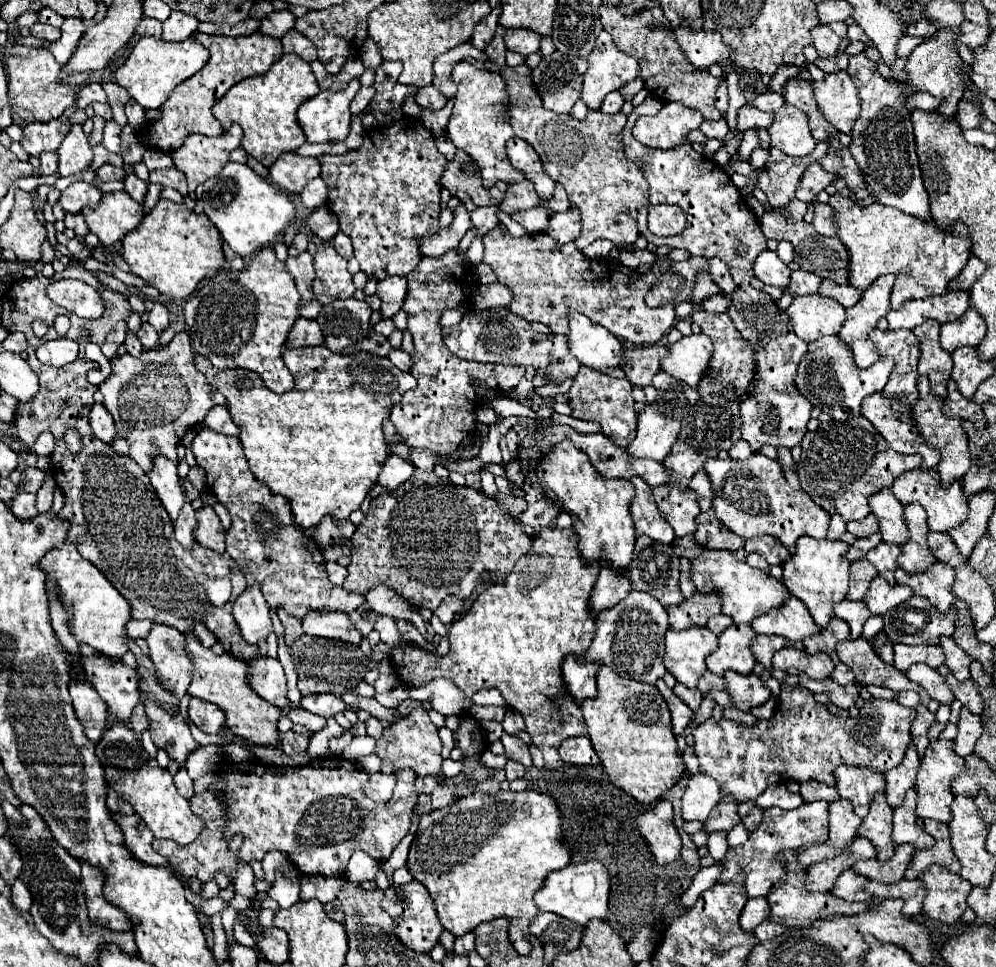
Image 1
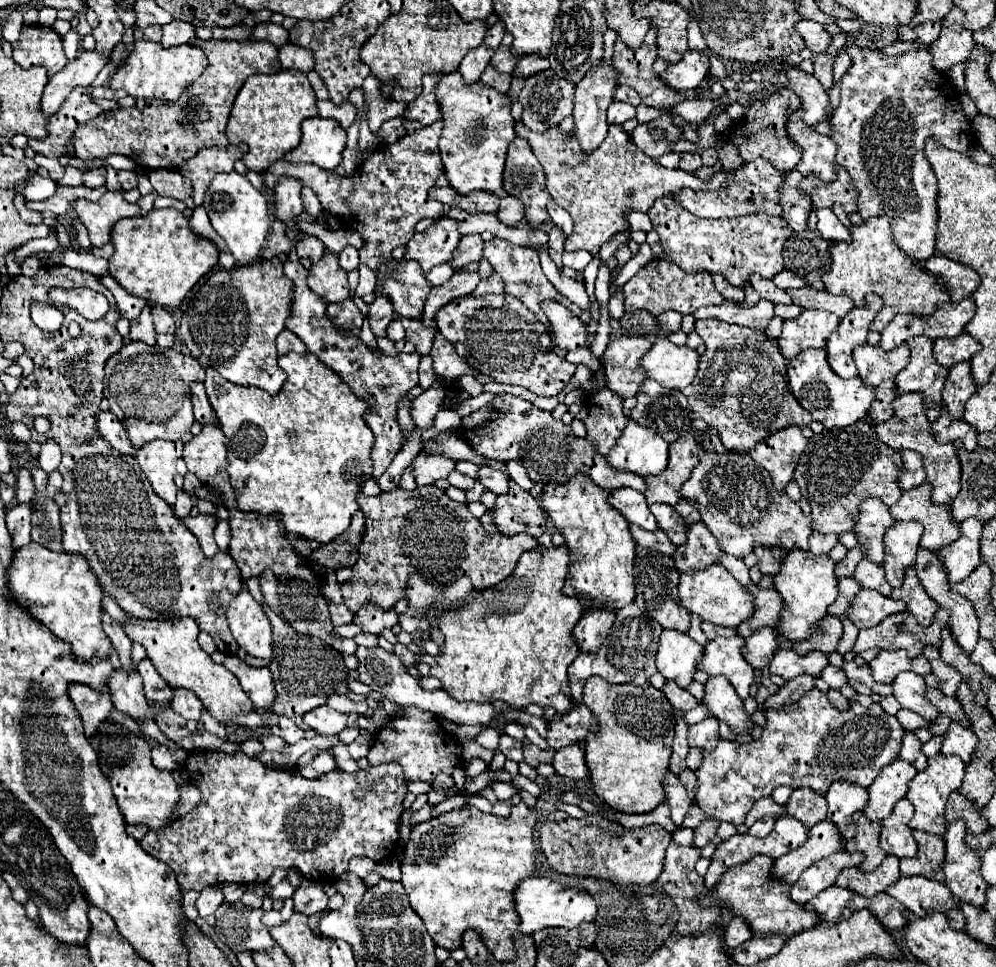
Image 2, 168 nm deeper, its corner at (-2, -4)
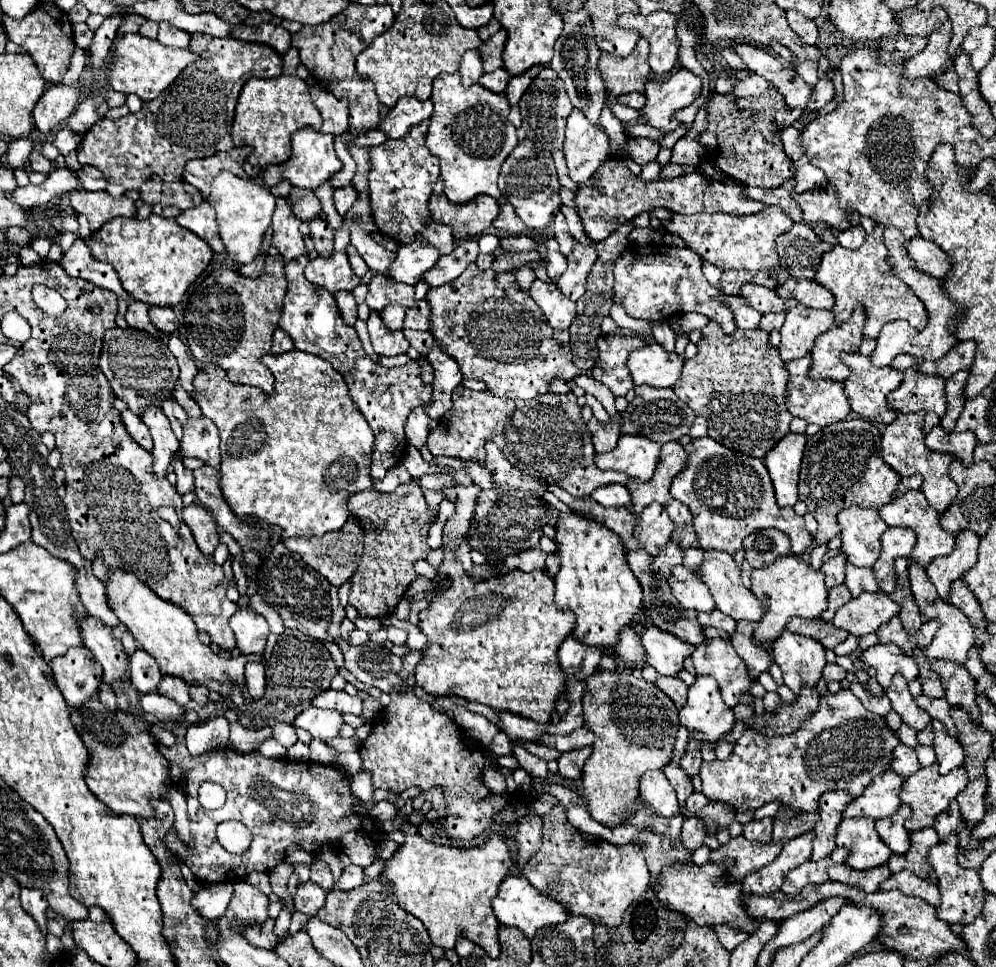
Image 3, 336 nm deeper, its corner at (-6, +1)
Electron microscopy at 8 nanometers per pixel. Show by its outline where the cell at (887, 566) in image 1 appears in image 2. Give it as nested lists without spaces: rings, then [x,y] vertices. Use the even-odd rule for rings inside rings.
[[[862,559],[856,565],[852,577],[858,581],[858,585],[862,589],[874,589],[874,591],[882,593],[884,597],[890,597],[892,589],[888,587],[888,583],[884,579],[884,569],[878,563],[868,563],[866,559]]]

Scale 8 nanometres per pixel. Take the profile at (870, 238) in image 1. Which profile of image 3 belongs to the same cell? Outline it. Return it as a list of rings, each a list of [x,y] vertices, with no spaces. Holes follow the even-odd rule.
[[[876,226],[874,232],[866,236],[864,244],[858,250],[834,246],[830,252],[826,252],[822,256],[814,282],[822,284],[824,288],[828,288],[834,294],[836,324],[848,320],[858,302],[864,304],[866,316],[868,316],[866,326],[864,326],[864,336],[868,336],[868,338],[878,338],[880,328],[886,322],[892,322],[898,318],[904,318],[918,330],[922,330],[928,324],[928,310],[926,310],[924,302],[912,292],[912,288],[908,284],[904,284],[900,278],[896,278],[892,264],[888,262],[888,248],[882,242],[880,226]]]

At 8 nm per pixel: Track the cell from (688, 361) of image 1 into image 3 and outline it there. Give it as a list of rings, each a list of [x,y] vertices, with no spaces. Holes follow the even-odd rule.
[[[658,342],[634,350],[628,358],[630,376],[636,386],[650,384],[656,388],[672,388],[682,374],[682,366],[684,358],[678,352],[666,352]]]

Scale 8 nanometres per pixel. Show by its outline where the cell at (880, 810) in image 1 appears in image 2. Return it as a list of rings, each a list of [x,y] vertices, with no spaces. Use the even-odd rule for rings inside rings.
[[[862,811],[852,815],[852,821],[856,823],[856,837],[846,845],[848,853],[864,853],[866,859],[860,863],[860,871],[874,871],[882,859],[886,857],[886,853],[882,851],[878,837],[880,837],[880,823],[878,821],[870,821],[864,817]]]

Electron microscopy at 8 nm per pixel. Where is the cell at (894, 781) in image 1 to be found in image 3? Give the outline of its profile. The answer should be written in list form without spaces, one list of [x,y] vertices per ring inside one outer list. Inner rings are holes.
[[[886,770],[884,774],[880,774],[880,778],[874,778],[874,782],[868,784],[868,788],[860,798],[854,798],[856,802],[850,802],[846,806],[844,818],[868,816],[880,820],[894,814],[900,806],[902,784],[904,778],[900,778],[900,774],[896,774],[894,770]]]

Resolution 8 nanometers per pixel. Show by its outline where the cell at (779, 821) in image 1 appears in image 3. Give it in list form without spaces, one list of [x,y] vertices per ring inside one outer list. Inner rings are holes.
[[[740,834],[736,838],[730,838],[718,850],[714,850],[710,856],[710,862],[722,864],[724,860],[734,860],[734,870],[730,872],[730,878],[742,880],[752,870],[760,870],[762,866],[772,862],[772,858],[780,854],[782,844],[784,842],[768,842],[768,844],[752,842]]]

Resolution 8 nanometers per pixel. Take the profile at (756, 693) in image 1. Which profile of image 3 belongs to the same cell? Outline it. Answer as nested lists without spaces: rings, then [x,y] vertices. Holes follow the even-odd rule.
[[[710,674],[696,678],[688,690],[688,702],[680,708],[680,722],[692,732],[698,730],[702,742],[718,742],[720,736],[734,728],[734,712],[720,698],[716,678]]]

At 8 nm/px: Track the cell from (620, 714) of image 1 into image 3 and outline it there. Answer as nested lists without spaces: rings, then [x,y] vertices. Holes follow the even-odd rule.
[[[598,670],[588,680],[582,698],[584,720],[596,734],[592,754],[582,770],[584,798],[588,812],[604,826],[624,824],[632,806],[640,802],[640,778],[646,770],[664,768],[672,758],[680,726],[678,708],[656,686],[630,670]]]

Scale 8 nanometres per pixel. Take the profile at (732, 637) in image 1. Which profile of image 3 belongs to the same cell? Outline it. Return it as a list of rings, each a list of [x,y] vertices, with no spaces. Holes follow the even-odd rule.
[[[730,638],[704,640],[700,646],[696,646],[692,662],[698,676],[712,674],[718,680],[722,698],[730,708],[740,704],[742,696],[748,694],[750,686],[754,684],[744,660],[736,654],[736,650],[732,650]]]

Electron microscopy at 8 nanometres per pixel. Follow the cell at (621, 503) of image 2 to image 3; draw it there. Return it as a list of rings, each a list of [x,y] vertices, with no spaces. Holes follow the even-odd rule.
[[[608,484],[608,486],[596,488],[592,492],[592,498],[606,508],[628,508],[632,504],[628,488],[622,484]]]

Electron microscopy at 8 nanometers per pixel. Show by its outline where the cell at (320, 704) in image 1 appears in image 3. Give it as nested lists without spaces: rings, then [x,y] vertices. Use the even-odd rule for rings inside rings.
[[[314,706],[298,714],[294,720],[294,726],[308,730],[312,738],[320,738],[320,740],[340,736],[342,724],[344,724],[342,714],[336,714],[336,710],[324,710],[324,708],[314,708]]]

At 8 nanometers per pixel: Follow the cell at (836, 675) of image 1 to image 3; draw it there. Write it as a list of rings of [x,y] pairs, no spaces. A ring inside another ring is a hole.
[[[826,664],[822,676],[826,678],[826,682],[828,682],[828,680],[838,680],[838,682],[840,682],[840,680],[846,676],[846,670],[844,670],[842,666],[838,666],[838,664]]]

